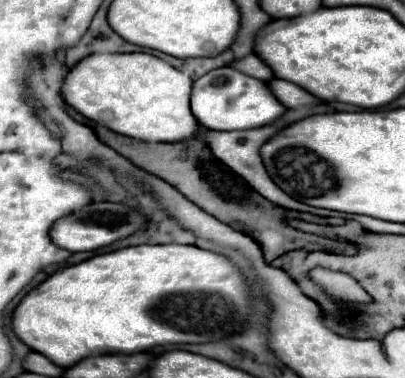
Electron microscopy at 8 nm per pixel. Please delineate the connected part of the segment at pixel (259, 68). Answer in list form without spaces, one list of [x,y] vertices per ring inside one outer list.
[[[246,55],[242,59],[236,59],[236,61],[230,63],[230,67],[236,69],[236,71],[242,71],[244,75],[260,79],[264,83],[268,83],[274,77],[272,71],[270,71],[270,67],[266,67],[266,63],[262,63],[256,55]]]

